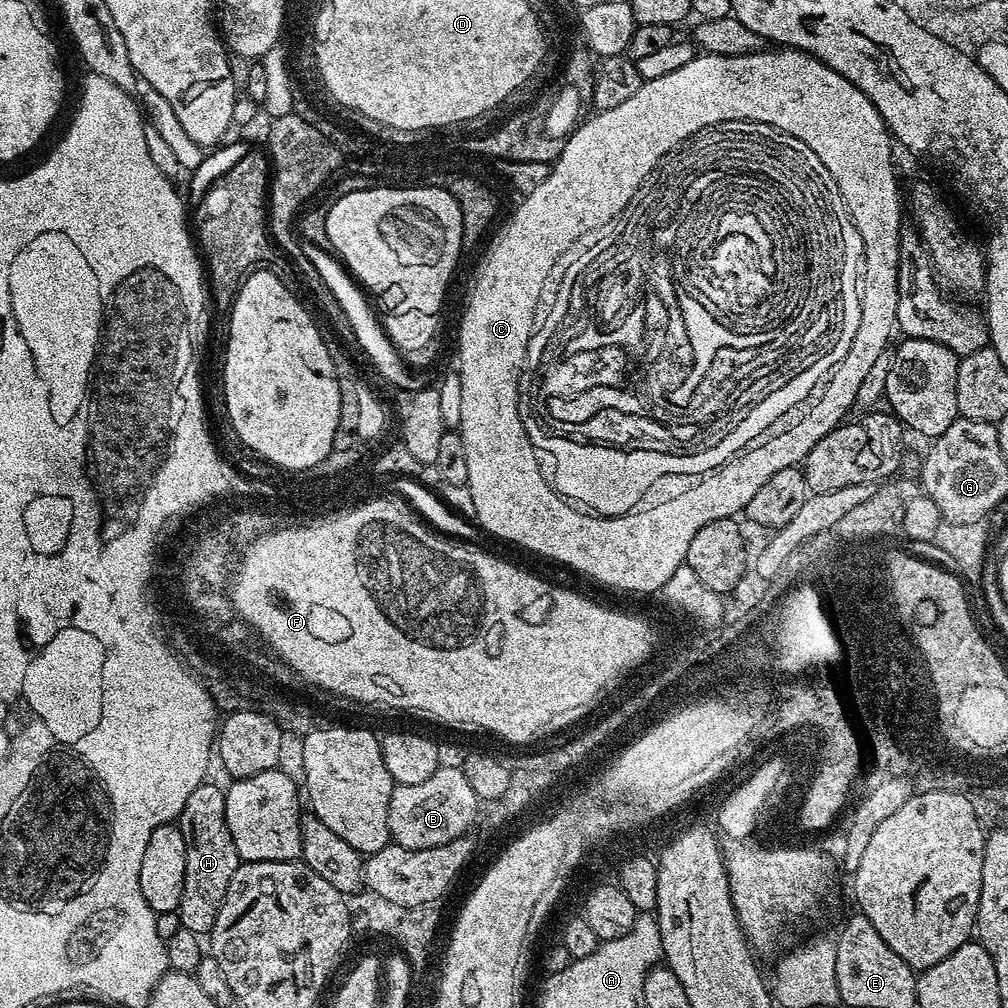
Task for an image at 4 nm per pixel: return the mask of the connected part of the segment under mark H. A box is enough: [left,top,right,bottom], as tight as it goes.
[178,782,242,934]

